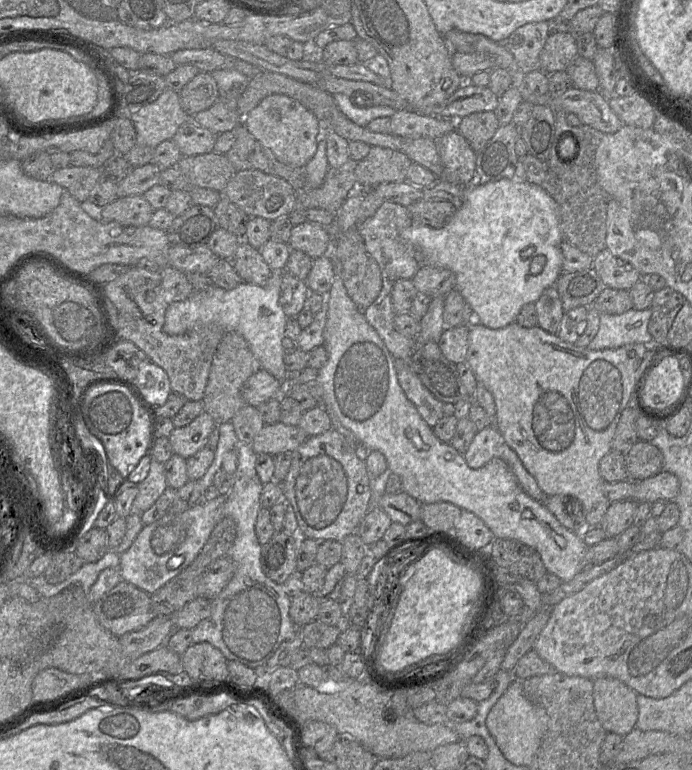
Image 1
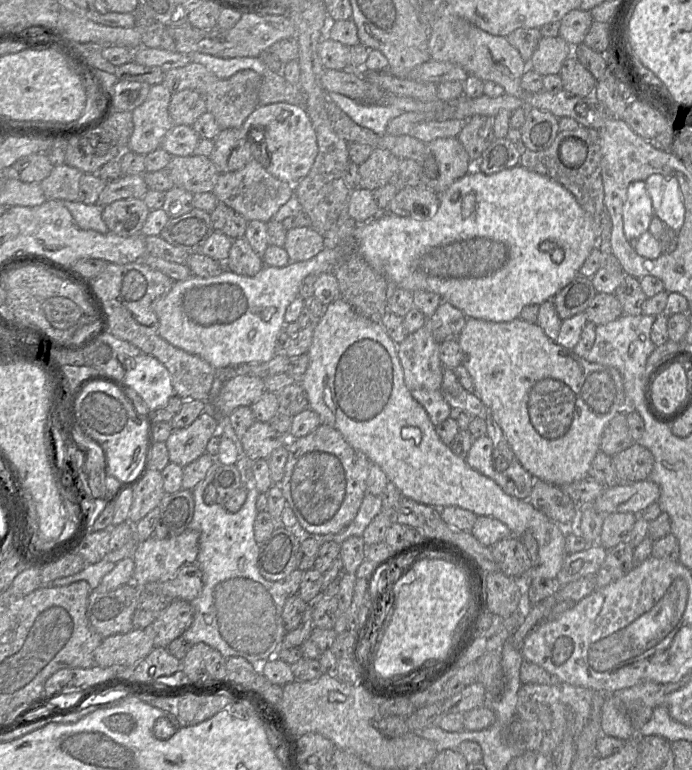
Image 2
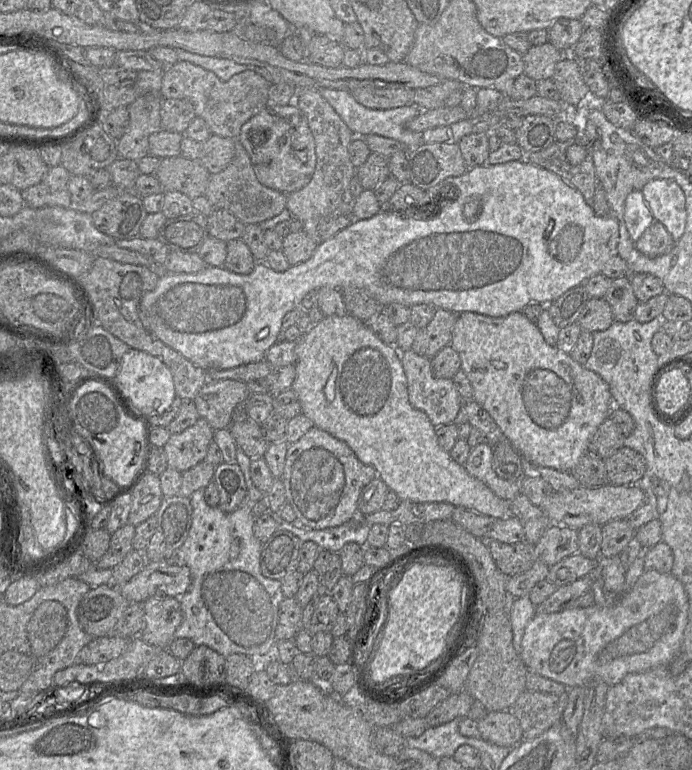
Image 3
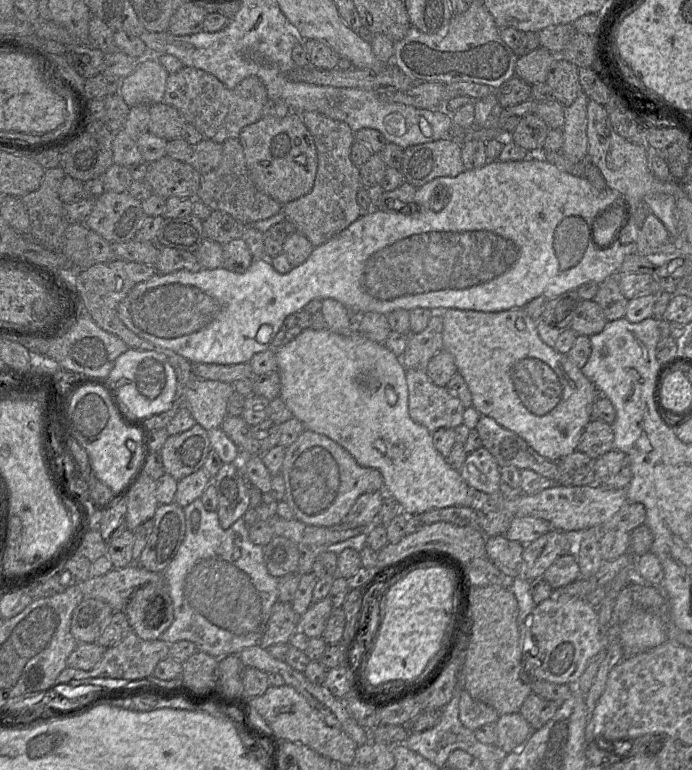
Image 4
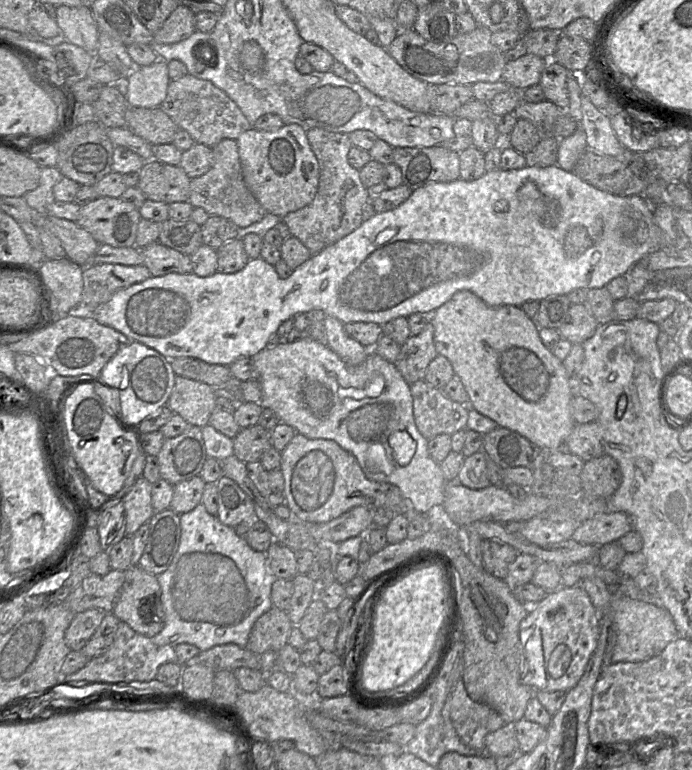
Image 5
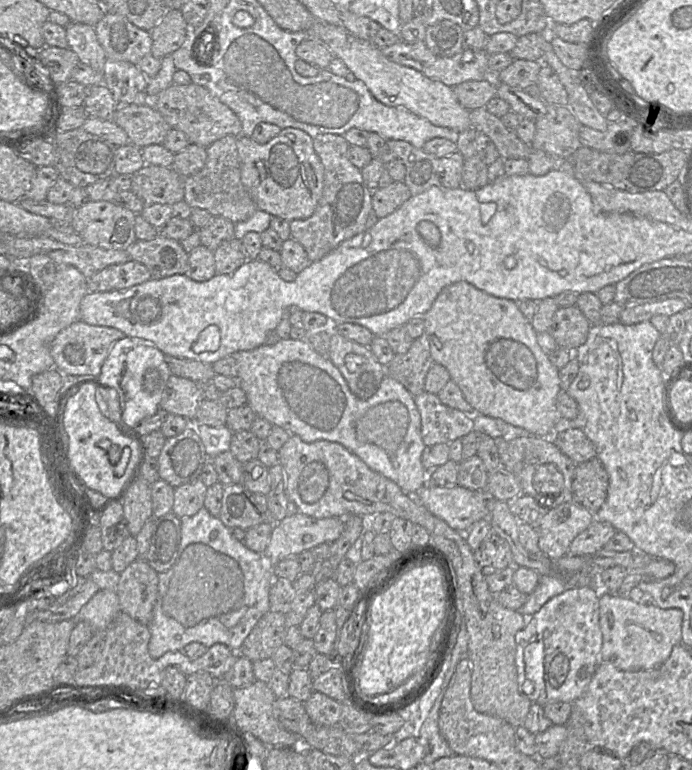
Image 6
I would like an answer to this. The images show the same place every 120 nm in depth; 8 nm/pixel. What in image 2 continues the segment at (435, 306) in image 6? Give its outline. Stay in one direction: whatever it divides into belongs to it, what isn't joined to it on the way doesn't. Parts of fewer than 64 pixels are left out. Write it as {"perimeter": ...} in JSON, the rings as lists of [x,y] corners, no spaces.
{"perimeter":[[[520,317],[509,322],[490,322],[481,319],[467,318],[465,326],[457,336],[462,350],[462,365],[466,368],[474,384],[474,393],[480,398],[488,412],[502,429],[515,458],[533,478],[543,480],[558,487],[589,477],[591,463],[600,451],[600,441],[605,427],[619,412],[627,411],[623,378],[620,372],[610,366],[588,362],[573,350],[567,349],[551,340],[537,323],[528,323]]]}

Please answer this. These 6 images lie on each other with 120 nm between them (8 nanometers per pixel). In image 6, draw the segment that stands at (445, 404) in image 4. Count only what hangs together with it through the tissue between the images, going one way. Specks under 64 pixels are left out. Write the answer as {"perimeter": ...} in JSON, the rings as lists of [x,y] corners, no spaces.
{"perimeter":[[[423,391],[414,400],[421,416],[421,436],[426,446],[449,444],[473,431],[473,416],[443,404],[437,394]]]}

